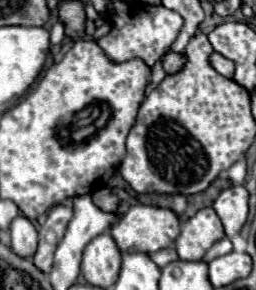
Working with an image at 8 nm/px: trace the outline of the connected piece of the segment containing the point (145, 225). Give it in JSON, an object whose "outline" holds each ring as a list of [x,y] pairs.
{"outline":[[[131,206],[117,224],[111,226],[111,236],[121,250],[159,252],[169,248],[181,232],[179,218],[169,208]]]}

